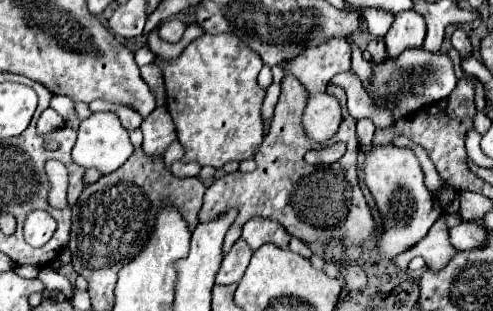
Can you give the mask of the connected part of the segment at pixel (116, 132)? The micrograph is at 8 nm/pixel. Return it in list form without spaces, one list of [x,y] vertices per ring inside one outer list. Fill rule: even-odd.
[[[95,112],[87,120],[83,120],[81,126],[79,126],[77,144],[73,146],[71,160],[77,166],[95,168],[101,174],[109,174],[113,170],[121,168],[131,154],[133,154],[133,144],[129,140],[129,134],[123,128],[121,120],[117,118],[117,114],[113,114],[113,112]]]

